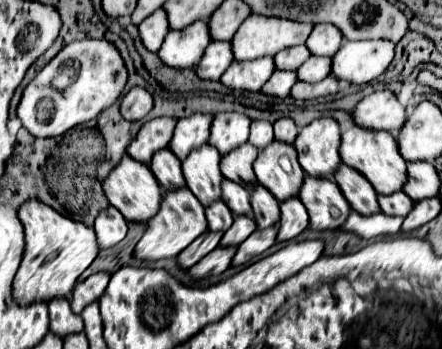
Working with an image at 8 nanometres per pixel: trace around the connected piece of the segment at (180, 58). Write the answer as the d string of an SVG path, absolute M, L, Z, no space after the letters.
M195 21L181 31L169 31L157 55L167 67L191 69L199 63L199 57L209 43L211 37L207 33L207 21Z

